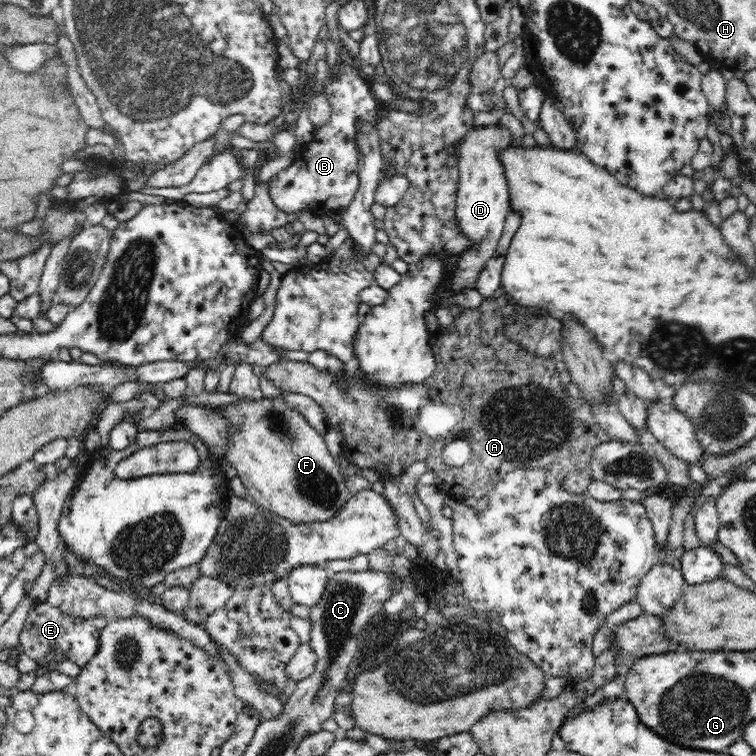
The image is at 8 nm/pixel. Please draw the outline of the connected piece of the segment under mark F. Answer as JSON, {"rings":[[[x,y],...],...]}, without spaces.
{"rings":[[[282,398],[249,399],[223,410],[233,422],[226,461],[236,468],[254,504],[292,524],[316,524],[334,518],[353,498],[322,435]]]}

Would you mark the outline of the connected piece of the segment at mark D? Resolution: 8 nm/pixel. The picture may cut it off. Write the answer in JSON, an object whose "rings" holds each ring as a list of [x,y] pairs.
{"rings":[[[499,122],[472,127],[460,143],[456,218],[460,223],[463,238],[474,241],[474,244],[472,248],[460,252],[454,258],[450,272],[453,274],[451,282],[455,289],[473,287],[486,262],[494,256],[498,248],[504,230],[504,220],[510,212],[510,187],[500,152],[511,148],[512,139],[510,128]]]}

